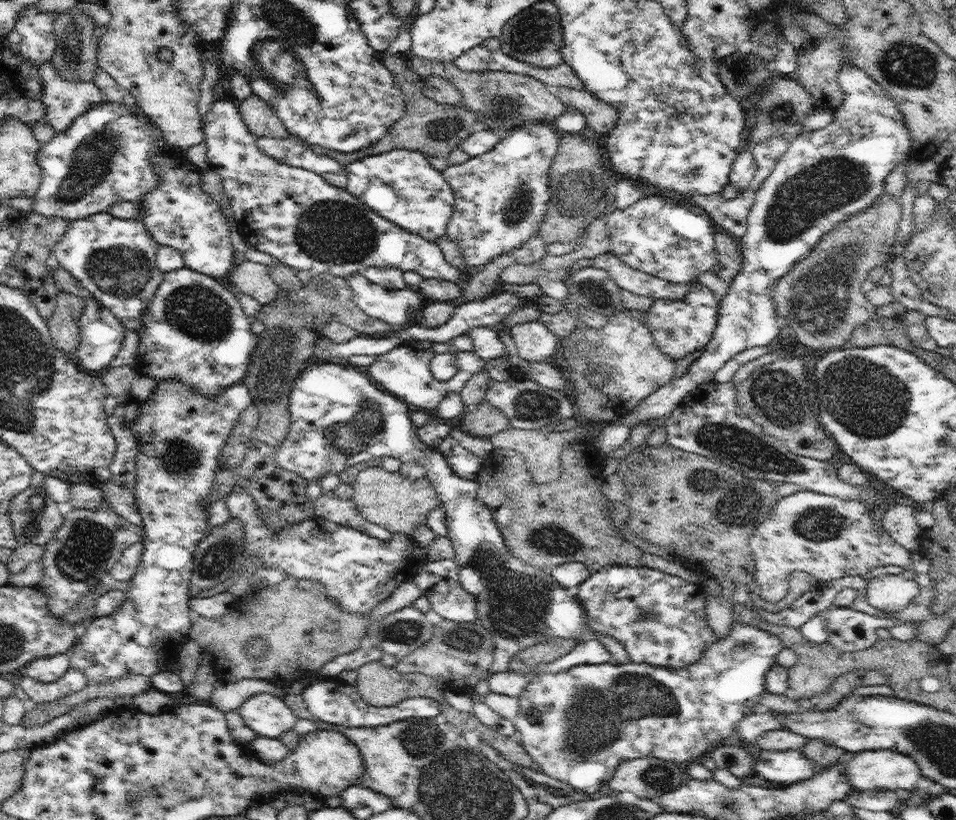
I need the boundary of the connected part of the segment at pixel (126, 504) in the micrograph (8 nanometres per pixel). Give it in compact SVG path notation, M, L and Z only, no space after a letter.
M105 480L99 485L102 492L102 498L106 499L114 512L122 516L131 525L143 526L143 521L137 504L135 503L135 496L124 486L118 486L111 480Z

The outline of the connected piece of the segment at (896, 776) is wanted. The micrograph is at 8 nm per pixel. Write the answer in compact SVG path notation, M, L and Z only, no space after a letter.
M894 749L870 750L855 753L855 755L845 764L843 772L848 777L848 781L862 792L874 790L914 790L914 786L921 778L921 771L916 761L911 756L906 756Z

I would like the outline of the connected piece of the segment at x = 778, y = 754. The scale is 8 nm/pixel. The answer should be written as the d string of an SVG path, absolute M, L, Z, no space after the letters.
M761 750L760 758L754 764L756 772L764 779L790 785L811 780L817 767L802 750Z

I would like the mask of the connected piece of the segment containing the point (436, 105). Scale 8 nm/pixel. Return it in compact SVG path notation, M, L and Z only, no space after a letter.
M388 53L381 61L392 73L392 76L395 78L395 83L398 84L403 92L404 102L406 103L404 114L393 124L393 127L390 127L387 133L369 149L348 153L324 147L318 148L318 145L314 145L312 150L318 152L318 154L325 154L332 158L336 156L335 159L346 166L368 155L374 156L382 154L383 152L390 152L394 149L410 149L421 152L429 160L429 163L442 173L448 166L448 156L450 156L450 152L452 152L454 148L460 147L462 142L479 128L476 113L468 110L462 103L460 105L446 105L428 98L423 93L423 78L411 69L405 55Z

